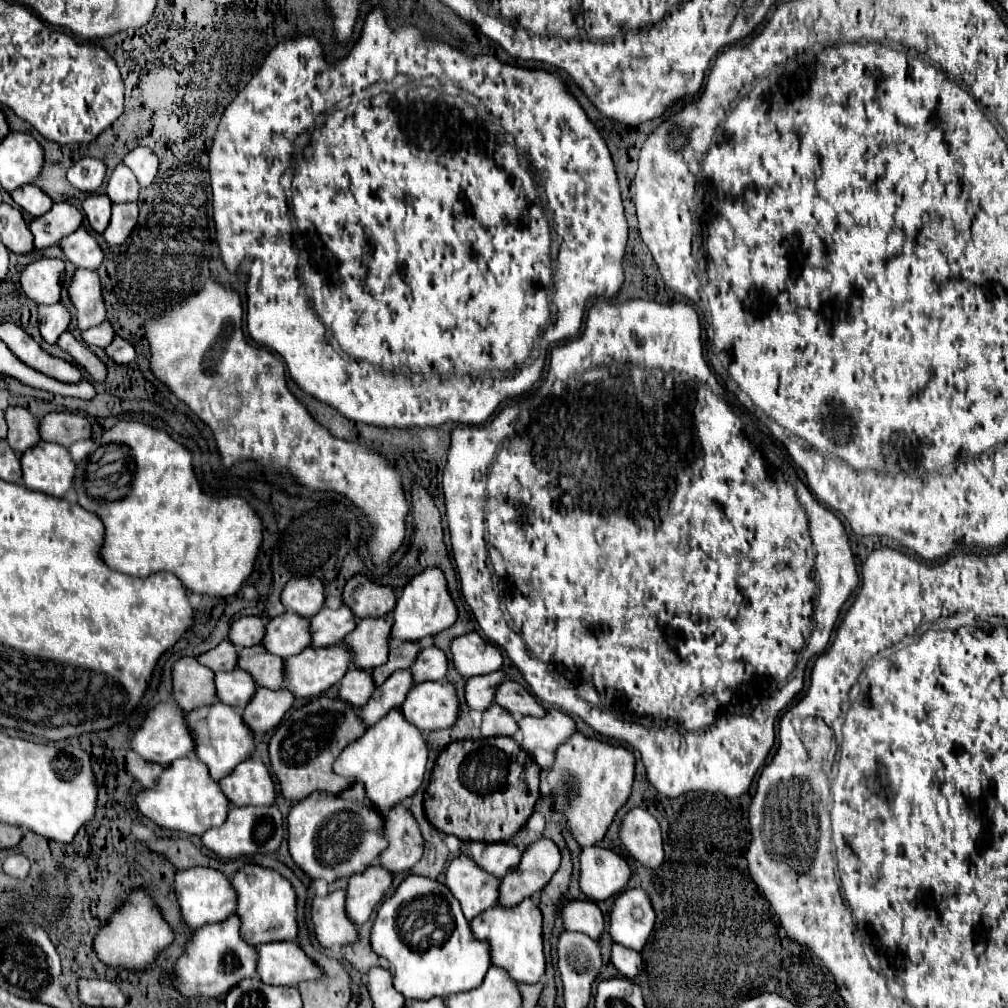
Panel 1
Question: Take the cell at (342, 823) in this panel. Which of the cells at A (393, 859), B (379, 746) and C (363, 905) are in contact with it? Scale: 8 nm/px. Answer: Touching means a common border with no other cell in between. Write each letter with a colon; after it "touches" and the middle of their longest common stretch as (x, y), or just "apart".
A: touches (385, 837)
B: touches (369, 798)
C: touches (363, 870)

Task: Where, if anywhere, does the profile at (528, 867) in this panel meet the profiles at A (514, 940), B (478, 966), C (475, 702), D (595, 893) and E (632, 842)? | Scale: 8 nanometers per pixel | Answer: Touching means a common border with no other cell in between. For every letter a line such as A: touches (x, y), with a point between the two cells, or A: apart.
A: touches (517, 902)
B: apart
C: apart
D: apart
E: apart

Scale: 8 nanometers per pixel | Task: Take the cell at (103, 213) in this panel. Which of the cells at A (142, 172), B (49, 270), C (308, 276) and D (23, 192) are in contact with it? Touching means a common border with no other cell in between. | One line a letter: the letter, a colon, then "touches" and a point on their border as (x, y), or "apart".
A: apart
B: apart
C: apart
D: apart

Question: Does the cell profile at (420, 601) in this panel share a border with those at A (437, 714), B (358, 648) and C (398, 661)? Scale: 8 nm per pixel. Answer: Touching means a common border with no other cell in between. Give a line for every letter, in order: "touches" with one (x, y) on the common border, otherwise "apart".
A: apart
B: touches (391, 628)
C: touches (405, 640)

